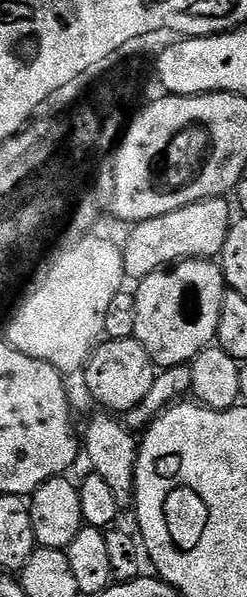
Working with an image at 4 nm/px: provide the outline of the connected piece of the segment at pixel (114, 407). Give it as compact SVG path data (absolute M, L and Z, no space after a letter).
M134 338L130 340L108 340L96 344L91 352L91 357L82 369L81 377L87 383L87 392L100 404L100 409L111 414L124 414L137 407L149 389L157 375L157 369L145 354L145 346Z

